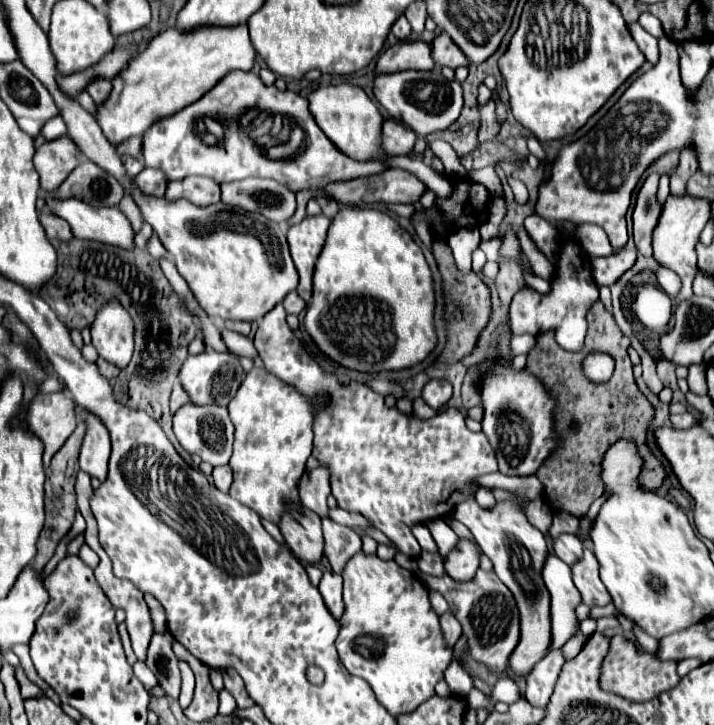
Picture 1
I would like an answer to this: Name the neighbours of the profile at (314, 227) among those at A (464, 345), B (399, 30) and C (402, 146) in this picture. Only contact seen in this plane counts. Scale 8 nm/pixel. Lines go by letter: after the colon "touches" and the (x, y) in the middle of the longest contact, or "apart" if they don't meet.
A: apart
B: apart
C: apart

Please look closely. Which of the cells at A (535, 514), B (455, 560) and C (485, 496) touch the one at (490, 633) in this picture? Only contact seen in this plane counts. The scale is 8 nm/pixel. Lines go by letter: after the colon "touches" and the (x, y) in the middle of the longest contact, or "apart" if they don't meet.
A: apart
B: touches (462, 580)
C: apart

